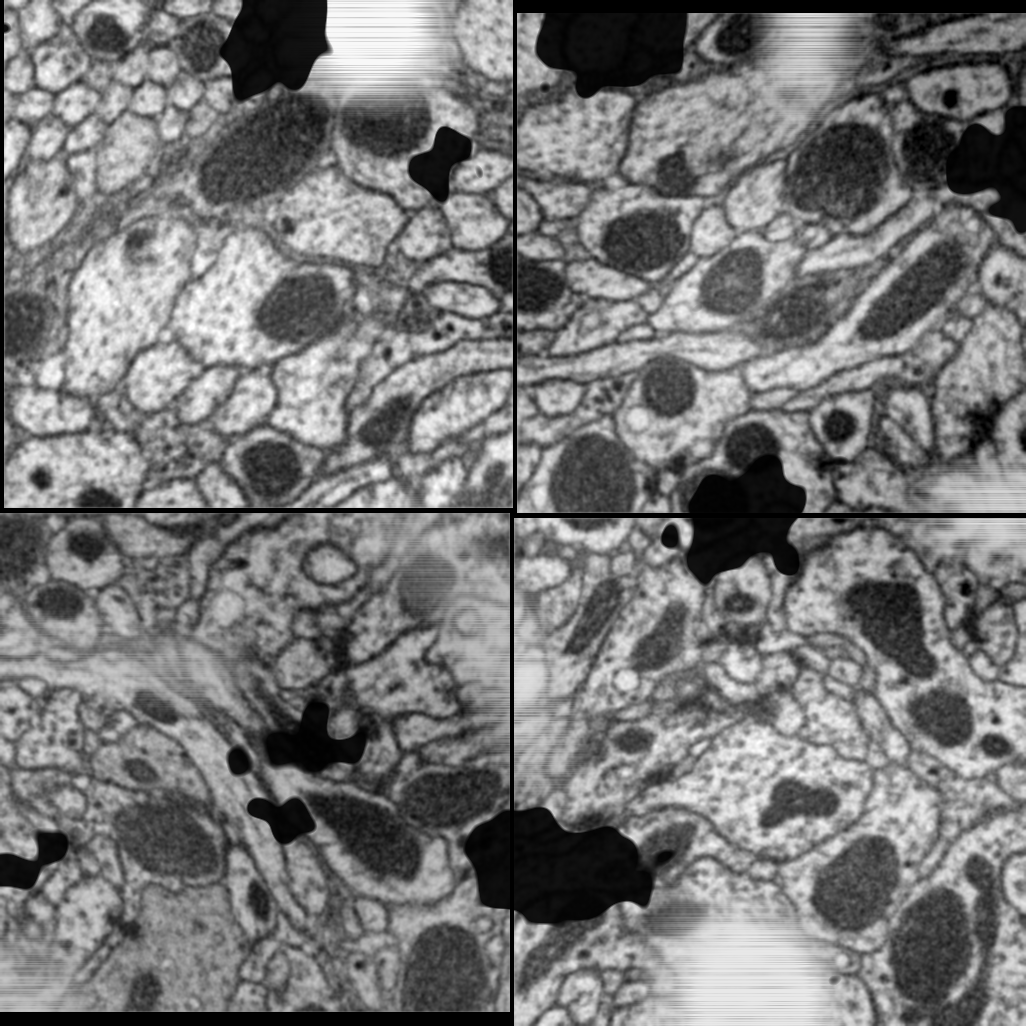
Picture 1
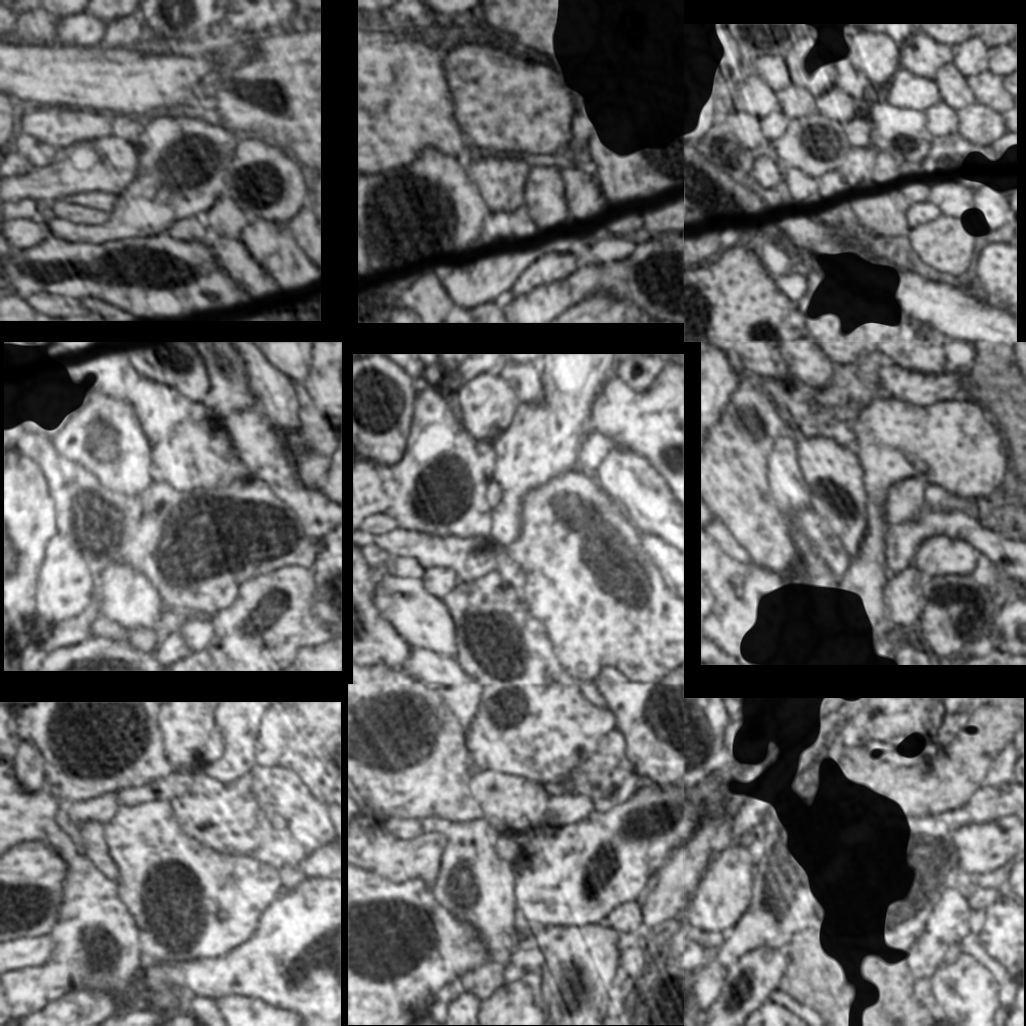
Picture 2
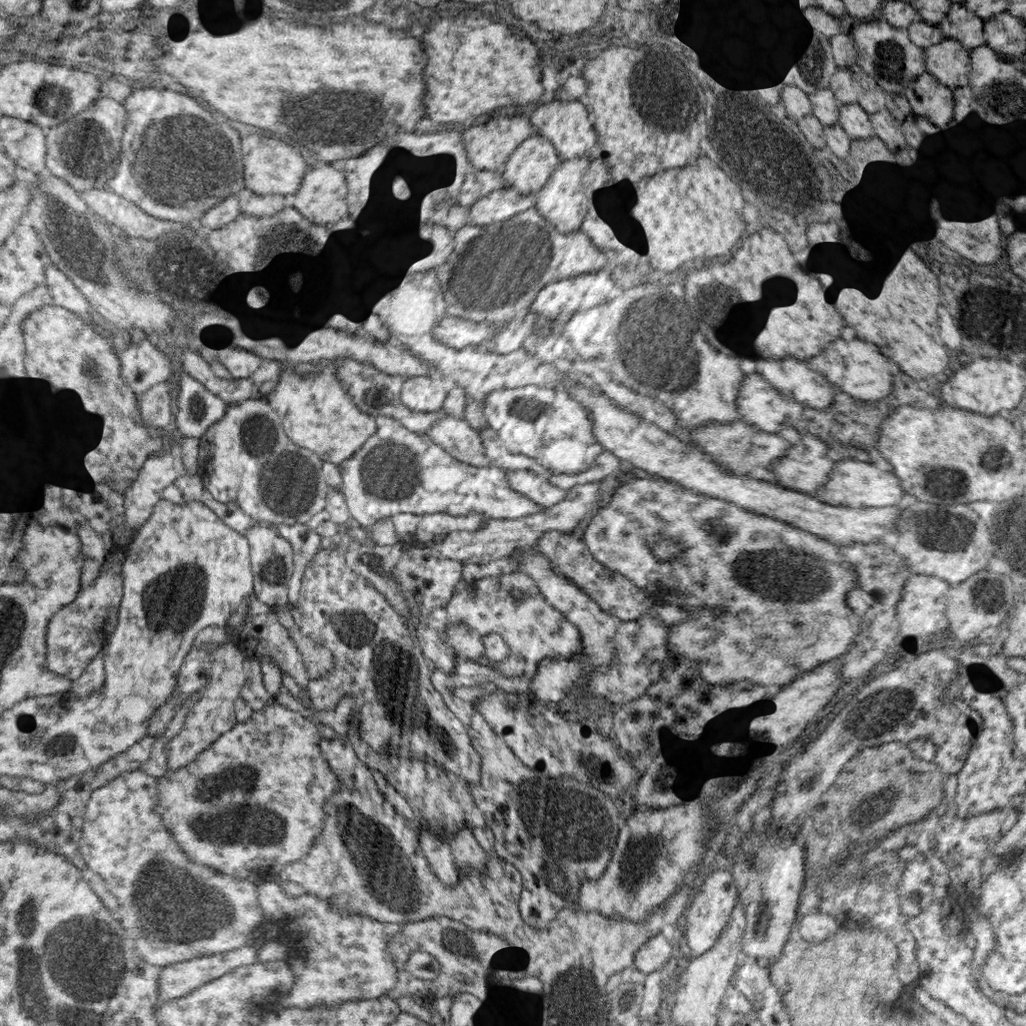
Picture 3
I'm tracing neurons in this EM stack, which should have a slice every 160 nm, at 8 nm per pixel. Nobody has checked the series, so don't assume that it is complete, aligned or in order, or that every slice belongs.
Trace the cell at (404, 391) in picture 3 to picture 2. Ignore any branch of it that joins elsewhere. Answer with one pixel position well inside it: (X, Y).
(490, 409)

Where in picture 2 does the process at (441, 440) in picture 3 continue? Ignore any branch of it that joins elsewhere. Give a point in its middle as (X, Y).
(588, 575)

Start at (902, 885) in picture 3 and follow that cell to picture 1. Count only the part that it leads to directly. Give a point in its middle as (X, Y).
(102, 848)

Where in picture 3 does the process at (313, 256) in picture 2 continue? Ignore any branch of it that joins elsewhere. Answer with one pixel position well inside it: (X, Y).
(322, 197)

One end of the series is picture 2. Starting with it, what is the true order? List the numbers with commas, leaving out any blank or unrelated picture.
2, 1, 3

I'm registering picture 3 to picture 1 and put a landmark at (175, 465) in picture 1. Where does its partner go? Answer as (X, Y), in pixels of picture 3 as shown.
(847, 452)

